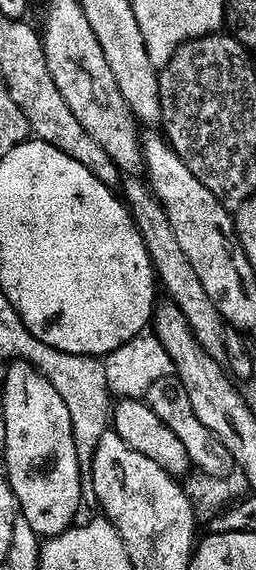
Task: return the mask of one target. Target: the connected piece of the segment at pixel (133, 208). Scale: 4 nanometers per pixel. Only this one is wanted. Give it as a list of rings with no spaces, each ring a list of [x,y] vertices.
[[[130,175],[125,178],[124,190],[126,189],[126,197],[124,196],[125,204],[128,206],[134,221],[138,224],[138,230],[142,233],[142,238],[146,244],[146,250],[150,256],[150,262],[154,264],[154,271],[157,280],[166,288],[167,293],[173,304],[176,304],[184,311],[184,317],[188,319],[194,334],[200,344],[213,357],[222,359],[226,355],[226,339],[228,336],[227,326],[222,320],[220,311],[212,303],[212,299],[208,299],[208,291],[204,291],[204,283],[200,283],[200,278],[196,276],[196,270],[192,268],[192,263],[188,263],[188,255],[184,255],[184,250],[180,248],[180,243],[176,240],[176,231],[172,231],[172,223],[168,219],[166,209],[162,206],[161,201],[154,196],[153,190],[137,176]]]

